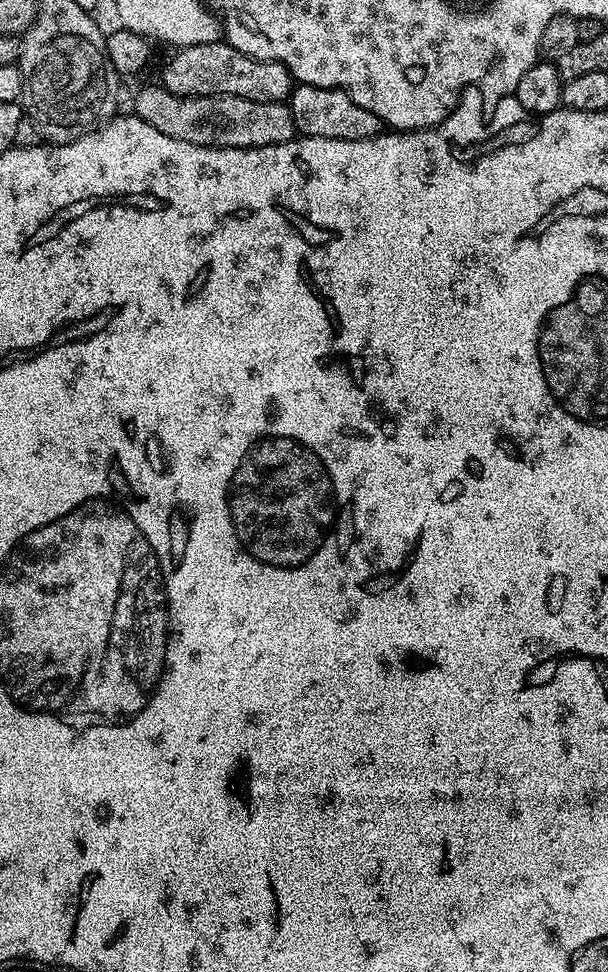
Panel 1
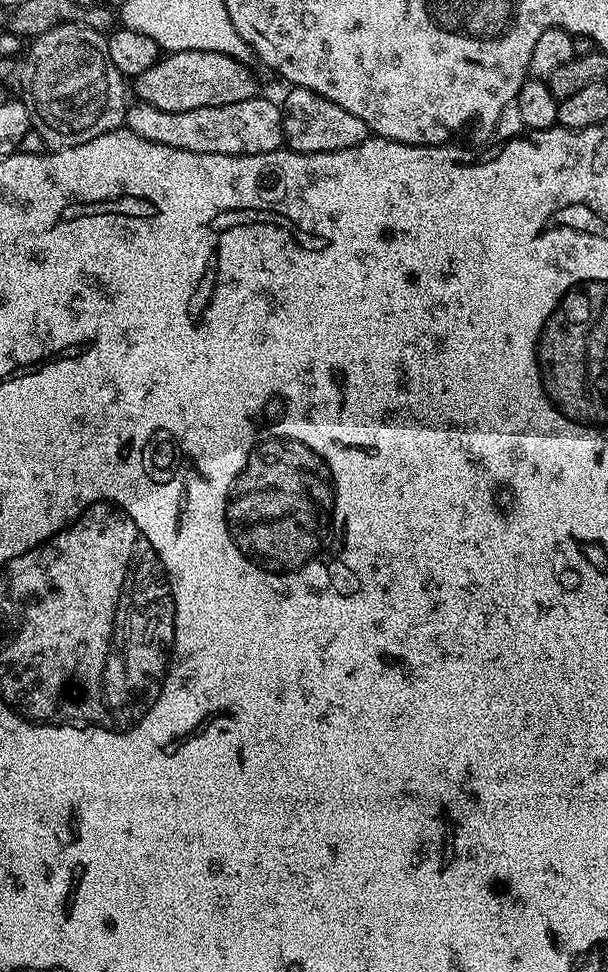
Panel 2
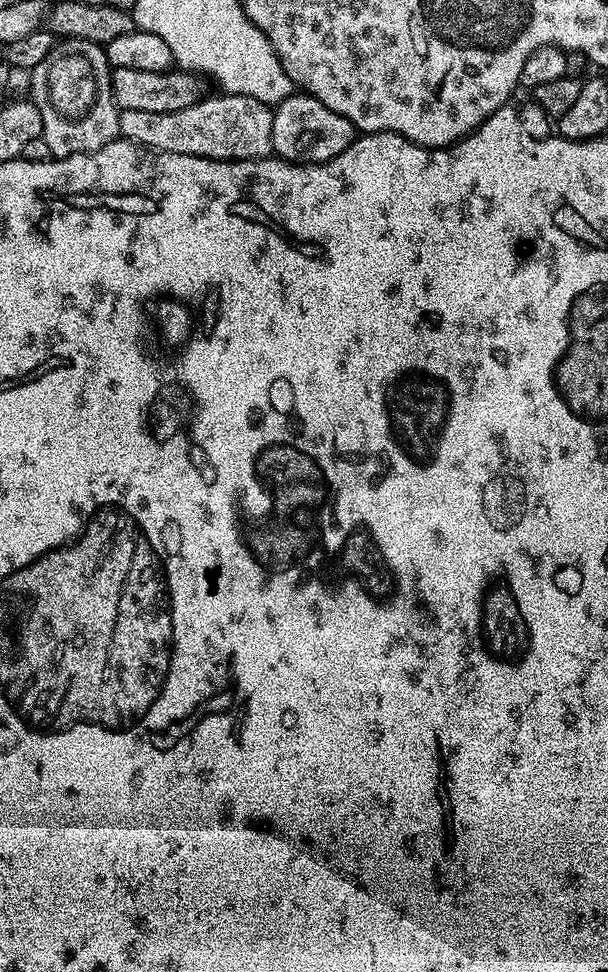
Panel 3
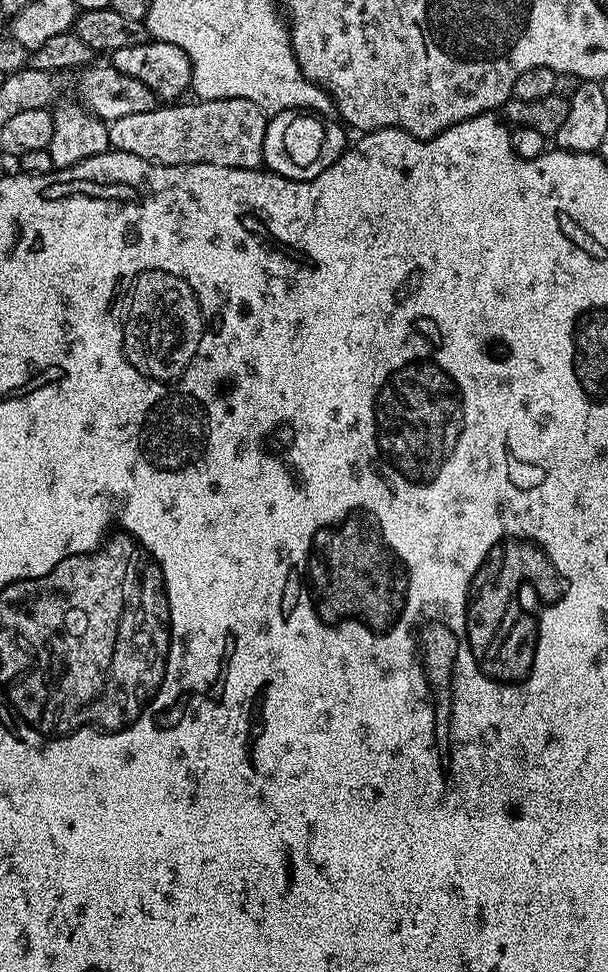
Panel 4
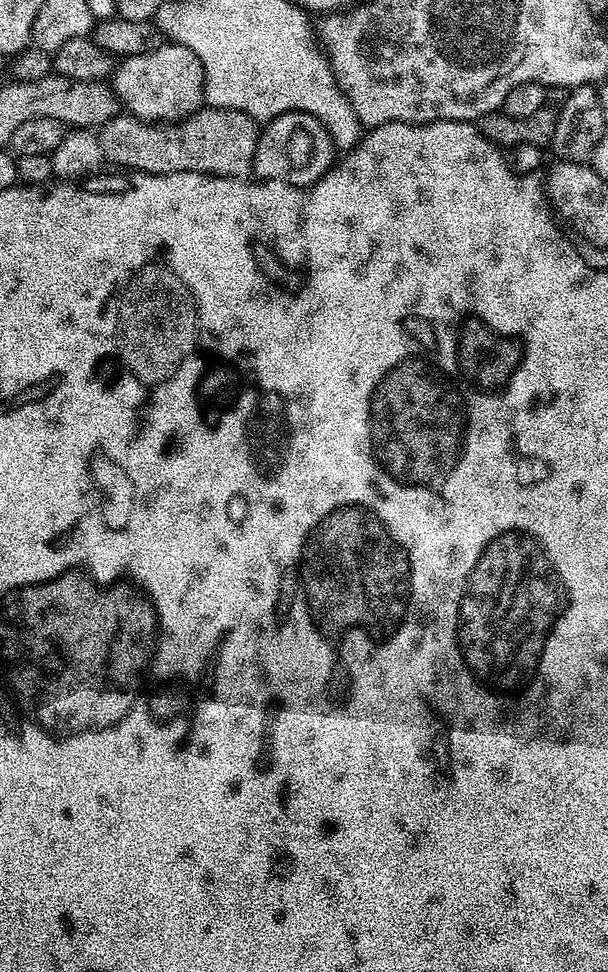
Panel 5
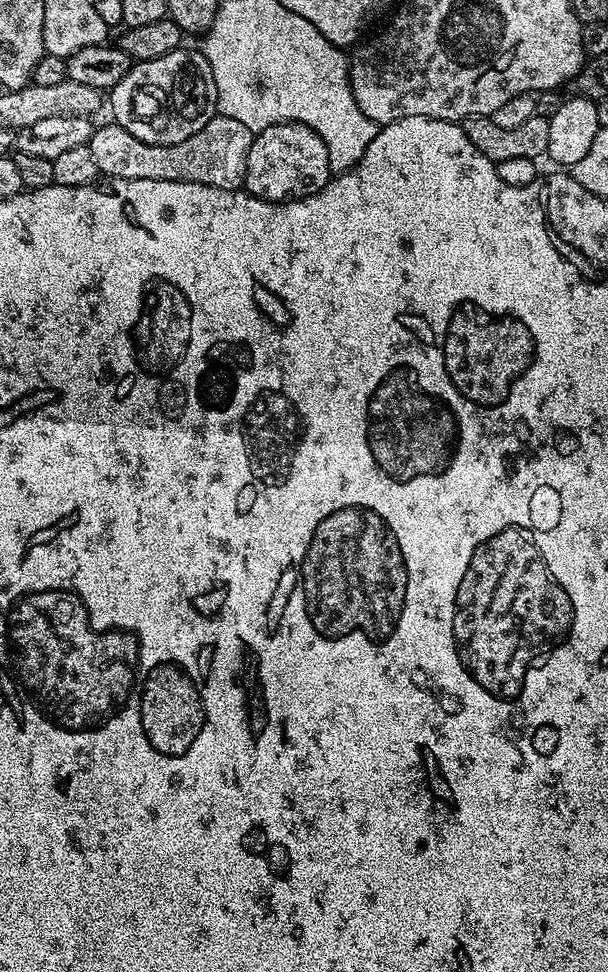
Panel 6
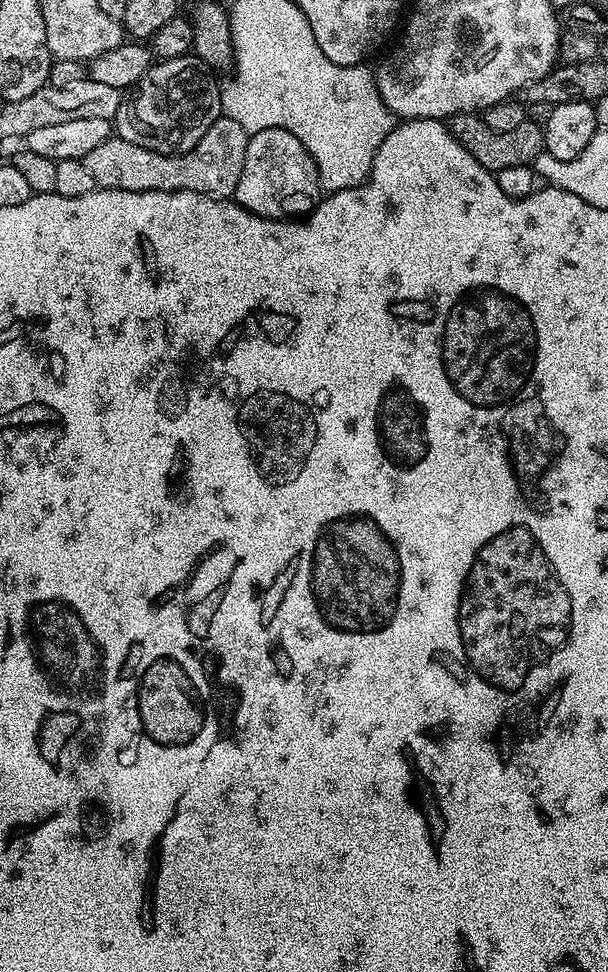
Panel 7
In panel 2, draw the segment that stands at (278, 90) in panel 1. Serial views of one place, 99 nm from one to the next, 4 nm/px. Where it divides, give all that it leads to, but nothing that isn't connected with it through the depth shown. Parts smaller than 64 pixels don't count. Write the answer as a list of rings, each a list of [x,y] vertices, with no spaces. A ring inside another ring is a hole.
[[[182,50],[161,55],[150,70],[142,70],[131,81],[135,99],[142,104],[158,106],[158,110],[185,112],[206,106],[230,106],[230,102],[246,102],[257,95],[256,80],[249,65],[226,54],[210,50]]]

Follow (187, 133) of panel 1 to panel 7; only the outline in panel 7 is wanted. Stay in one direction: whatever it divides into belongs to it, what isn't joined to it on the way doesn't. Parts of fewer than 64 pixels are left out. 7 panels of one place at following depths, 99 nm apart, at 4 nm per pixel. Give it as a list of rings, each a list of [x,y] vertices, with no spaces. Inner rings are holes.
[[[221,114],[219,118],[198,138],[189,152],[179,156],[158,154],[146,150],[134,142],[126,142],[121,136],[113,135],[102,146],[90,150],[84,156],[86,170],[94,174],[94,182],[101,188],[122,190],[166,190],[167,192],[200,192],[213,198],[228,198],[235,193],[238,178],[242,176],[242,162],[246,162],[246,146],[250,133],[242,130],[238,122]]]

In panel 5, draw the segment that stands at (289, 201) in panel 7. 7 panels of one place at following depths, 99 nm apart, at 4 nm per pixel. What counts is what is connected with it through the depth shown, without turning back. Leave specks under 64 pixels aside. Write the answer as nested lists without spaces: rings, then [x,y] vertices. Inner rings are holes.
[[[281,112],[263,125],[256,147],[254,172],[260,180],[281,180],[287,184],[307,186],[319,180],[334,163],[332,139],[309,112]]]

